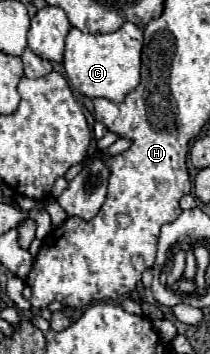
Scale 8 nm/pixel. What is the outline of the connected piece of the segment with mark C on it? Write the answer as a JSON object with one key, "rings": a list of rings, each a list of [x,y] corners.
{"rings":[[[125,22],[111,34],[87,34],[71,28],[65,44],[63,66],[69,82],[87,98],[107,98],[111,102],[123,102],[125,96],[139,84],[143,30],[133,22]]]}

